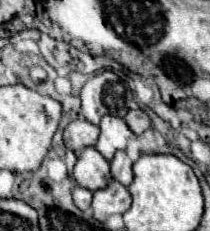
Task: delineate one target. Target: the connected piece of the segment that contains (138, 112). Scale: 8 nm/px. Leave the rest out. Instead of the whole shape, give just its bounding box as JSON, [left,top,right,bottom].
[124,109,150,135]

